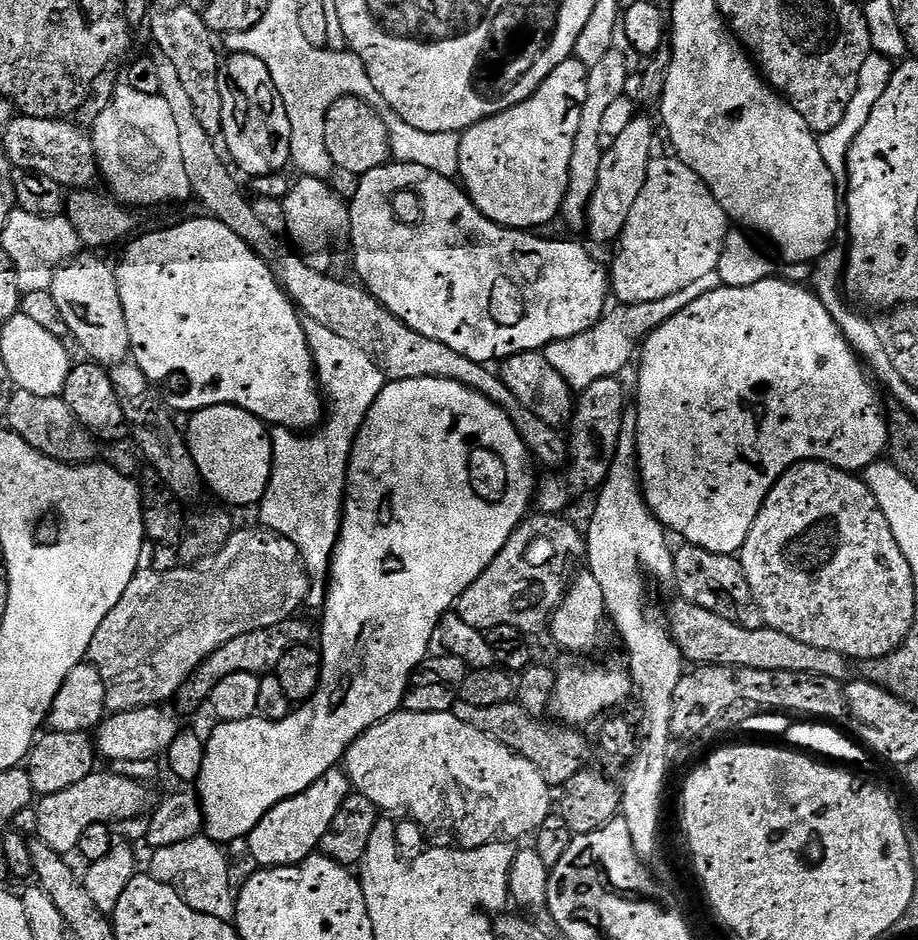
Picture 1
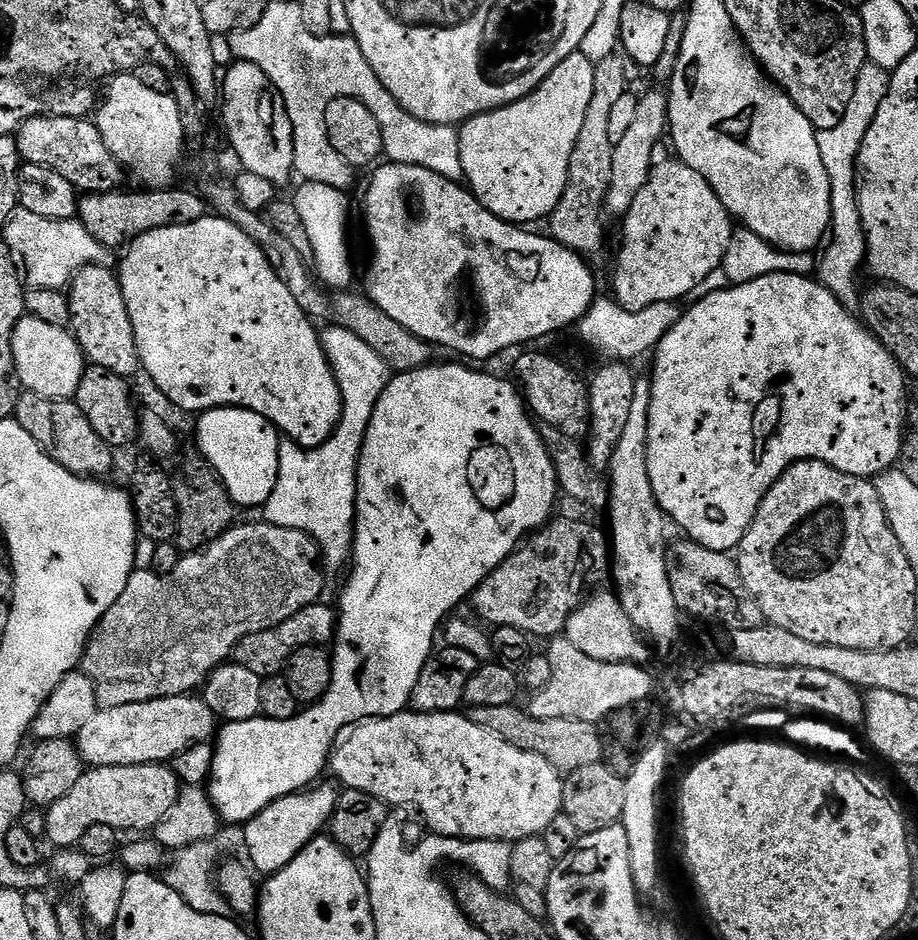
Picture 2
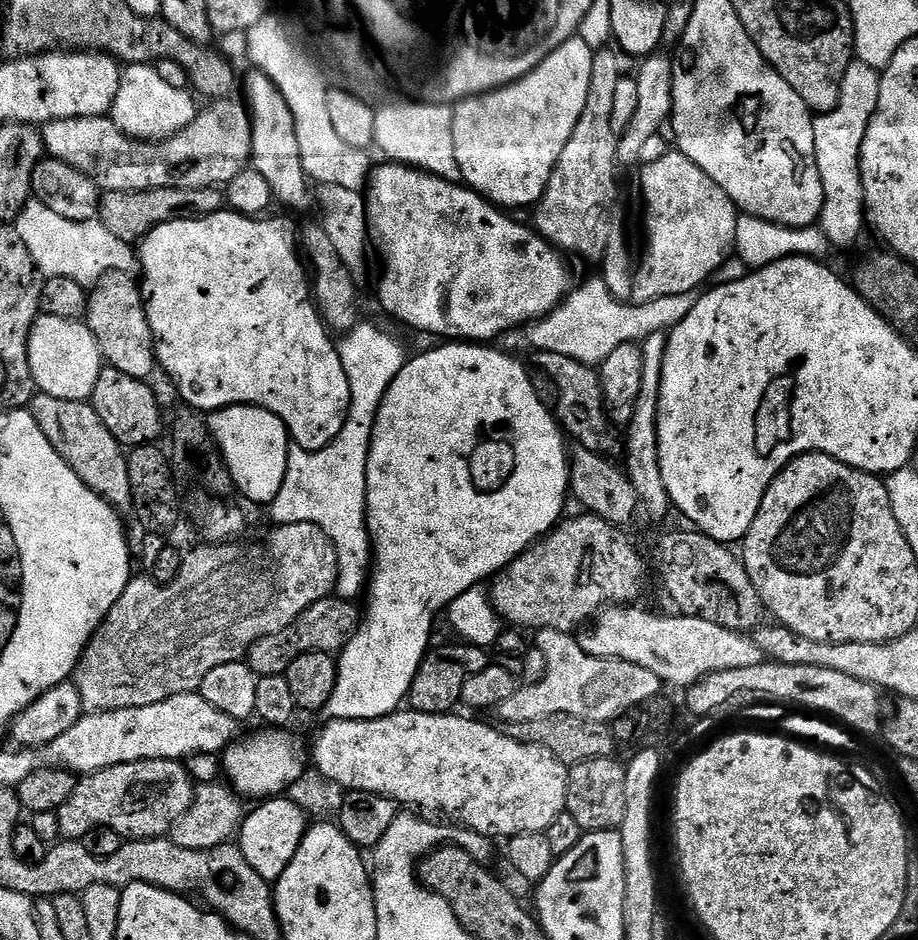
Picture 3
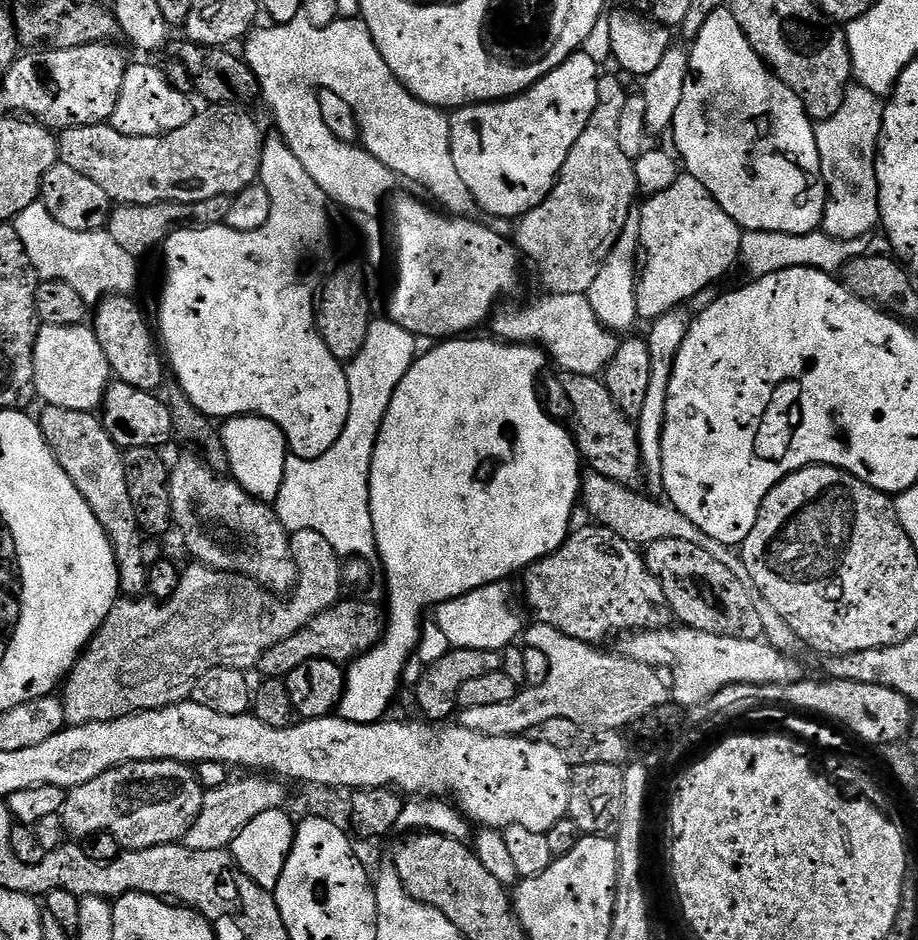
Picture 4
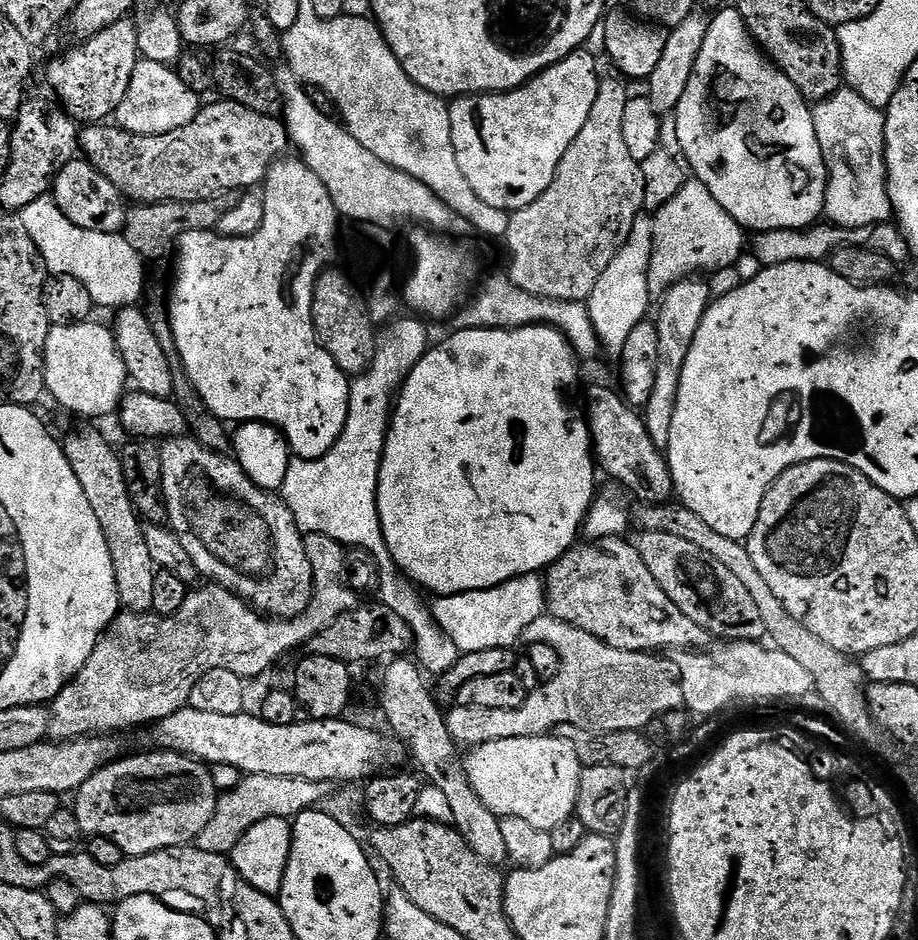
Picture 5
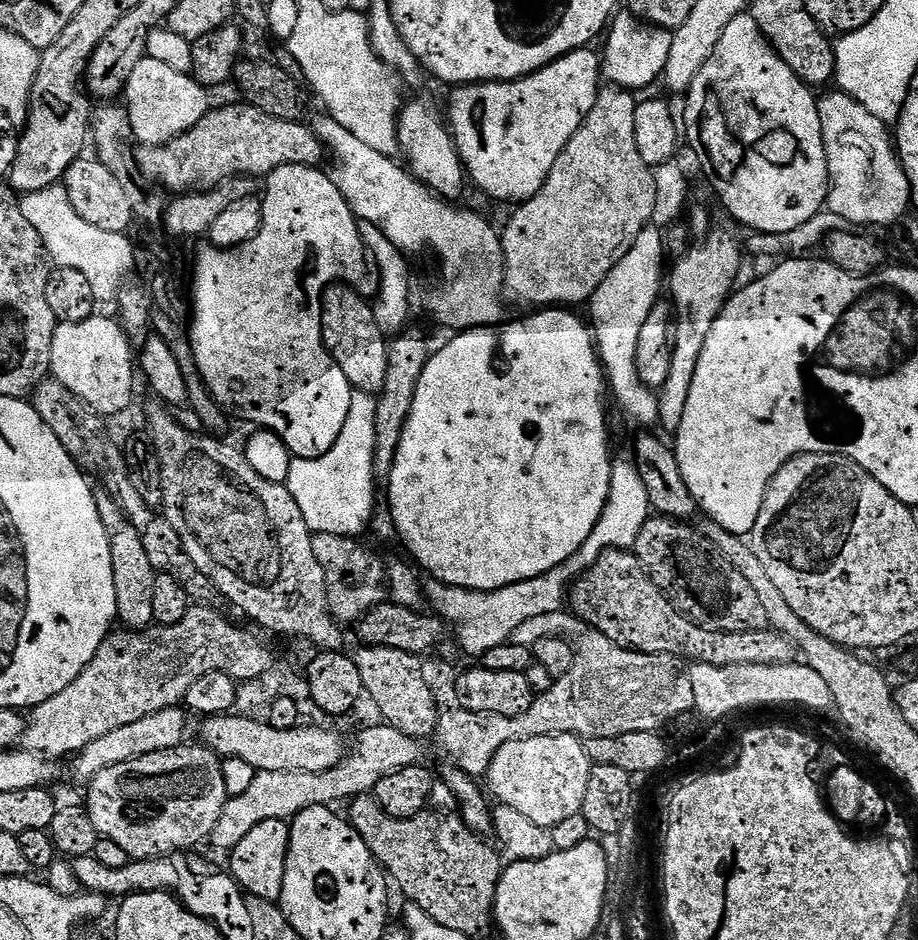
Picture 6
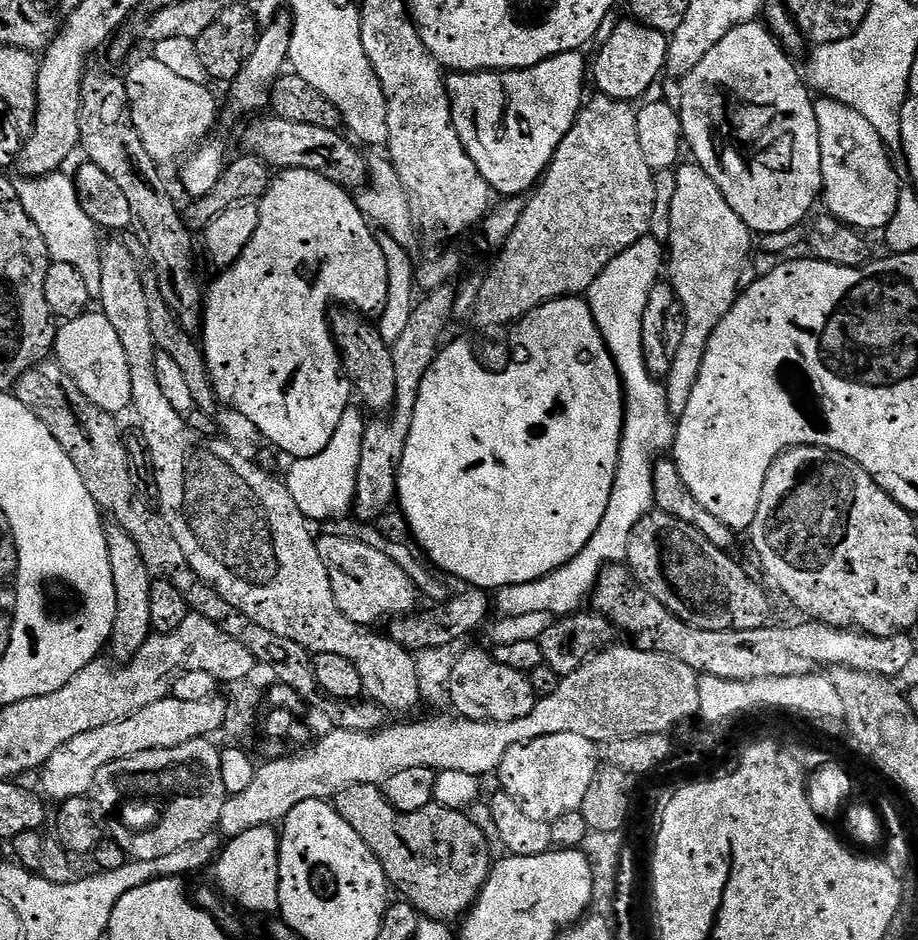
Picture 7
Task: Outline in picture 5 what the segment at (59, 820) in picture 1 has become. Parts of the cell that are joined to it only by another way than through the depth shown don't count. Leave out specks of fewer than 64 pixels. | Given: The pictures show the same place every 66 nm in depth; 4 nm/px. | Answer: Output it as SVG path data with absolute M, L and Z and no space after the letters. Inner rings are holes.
M167 750L155 751L144 752L141 756L128 756L125 760L117 758L111 764L106 764L104 767L99 768L81 788L76 789L74 793L74 799L76 799L74 811L78 818L78 824L82 826L85 837L111 836L114 842L118 842L118 846L122 846L125 856L141 856L142 854L154 854L154 850L183 848L191 845L198 838L198 834L202 834L202 830L206 830L206 822L210 822L210 818L214 818L214 810L216 809L218 799L211 767L205 764L203 760L198 760L194 756L184 756L180 752L170 752Z

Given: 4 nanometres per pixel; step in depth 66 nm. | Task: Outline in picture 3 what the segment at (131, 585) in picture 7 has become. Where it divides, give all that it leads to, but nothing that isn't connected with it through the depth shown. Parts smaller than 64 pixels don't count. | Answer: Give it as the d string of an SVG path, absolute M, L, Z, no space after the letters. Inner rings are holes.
M36 394L32 397L30 411L42 434L46 434L50 446L90 491L117 510L127 509L131 505L130 474L125 449L114 438L114 434L102 426L102 420L91 403Z

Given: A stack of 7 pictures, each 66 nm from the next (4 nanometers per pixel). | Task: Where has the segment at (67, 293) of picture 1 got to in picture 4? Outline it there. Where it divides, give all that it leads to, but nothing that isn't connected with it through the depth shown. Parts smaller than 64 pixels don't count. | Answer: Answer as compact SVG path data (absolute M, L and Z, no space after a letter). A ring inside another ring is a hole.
M113 294L100 300L94 308L94 331L98 342L102 342L108 365L112 367L112 376L138 390L155 393L164 380L164 372L166 376L166 364L153 325L152 328L148 325L143 310L132 299L128 294Z

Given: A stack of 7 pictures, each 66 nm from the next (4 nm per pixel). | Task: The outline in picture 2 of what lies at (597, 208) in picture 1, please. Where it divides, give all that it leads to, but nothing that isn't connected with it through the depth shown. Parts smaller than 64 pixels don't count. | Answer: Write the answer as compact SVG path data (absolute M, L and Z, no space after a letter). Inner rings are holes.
M663 91L648 92L638 99L638 111L634 114L634 122L630 130L622 134L622 138L612 149L612 165L610 166L610 182L608 193L604 199L604 207L609 217L622 218L634 206L634 198L638 198L638 190L646 186L648 175L654 167L652 155L656 152L656 140L665 139L668 128L668 97Z

